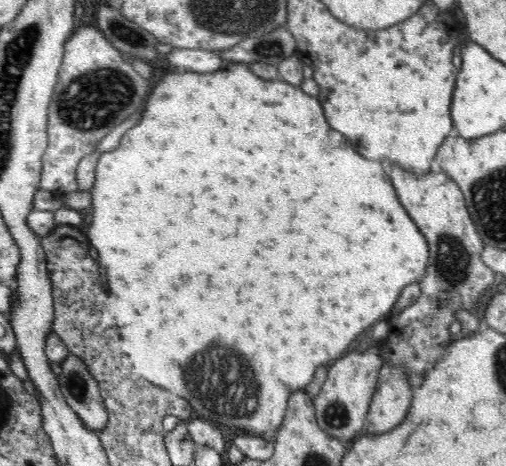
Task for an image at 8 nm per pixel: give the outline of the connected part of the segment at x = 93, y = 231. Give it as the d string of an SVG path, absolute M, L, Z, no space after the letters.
M236 62L225 63L223 70L211 72L211 74L199 74L198 72L184 72L180 70L170 70L166 72L159 82L151 82L149 88L149 96L145 100L145 118L141 120L139 126L135 126L133 130L129 130L123 138L117 150L107 151L100 154L98 166L95 170L95 183L91 190L92 195L92 214L93 222L89 225L85 234L91 246L97 252L97 265L103 274L103 279L106 284L106 292L109 294L109 301L107 304L107 311L114 316L116 326L120 330L119 337L123 338L125 342L125 352L127 356L133 360L135 368L139 370L139 374L143 376L144 380L152 382L153 385L160 386L161 389L167 389L171 393L178 394L179 397L185 396L190 402L193 410L197 412L197 416L210 421L216 426L225 425L233 428L240 428L244 433L249 433L258 436L265 436L267 432L279 431L282 426L283 418L285 418L285 410L287 410L287 402L289 396L295 390L304 390L307 384L311 384L315 370L319 366L329 366L331 362L335 362L337 358L345 356L349 352L349 348L355 346L355 342L369 330L373 328L377 322L381 320L387 321L391 316L391 308L397 302L402 290L405 286L418 282L427 270L429 261L429 245L426 238L421 234L419 228L413 223L409 217L408 212L400 203L393 187L389 174L386 171L386 166L377 162L377 160L369 160L363 158L361 154L355 152L355 147L350 141L343 136L340 132L333 130L329 123L326 121L323 107L318 98L309 96L300 87L289 84L281 79L278 80L263 80L259 78L248 65L237 64Z

